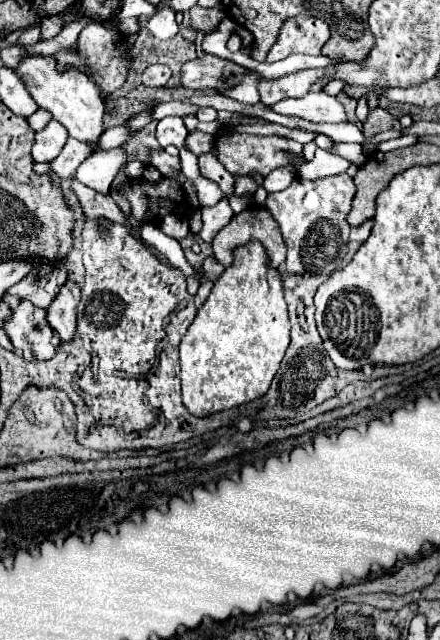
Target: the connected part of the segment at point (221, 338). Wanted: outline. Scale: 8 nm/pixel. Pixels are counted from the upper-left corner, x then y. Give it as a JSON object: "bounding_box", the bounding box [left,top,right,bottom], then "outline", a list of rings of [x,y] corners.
{"bounding_box":[179,241,289,417],"outline":[[[249,241],[235,249],[235,261],[215,281],[207,301],[197,311],[193,323],[179,345],[181,357],[181,387],[183,405],[197,417],[225,411],[257,397],[263,397],[279,369],[279,363],[289,345],[289,311],[283,297],[281,273],[269,267],[267,253],[259,241]]]}

